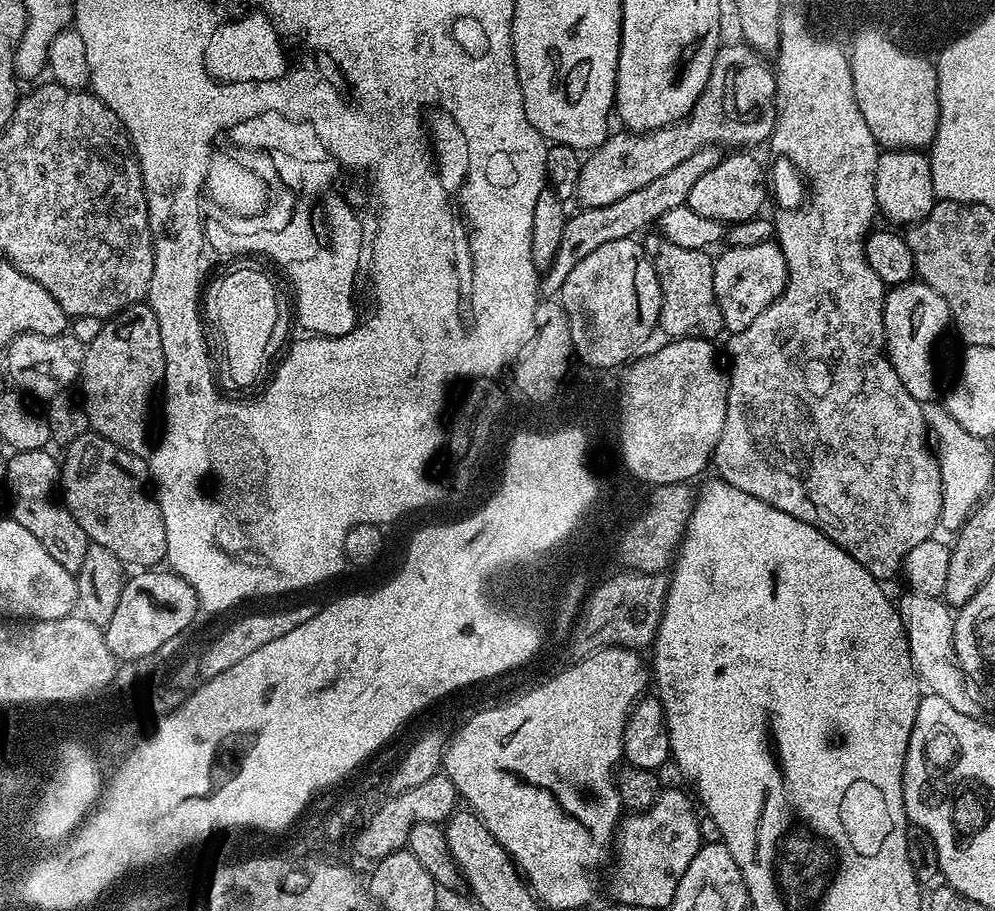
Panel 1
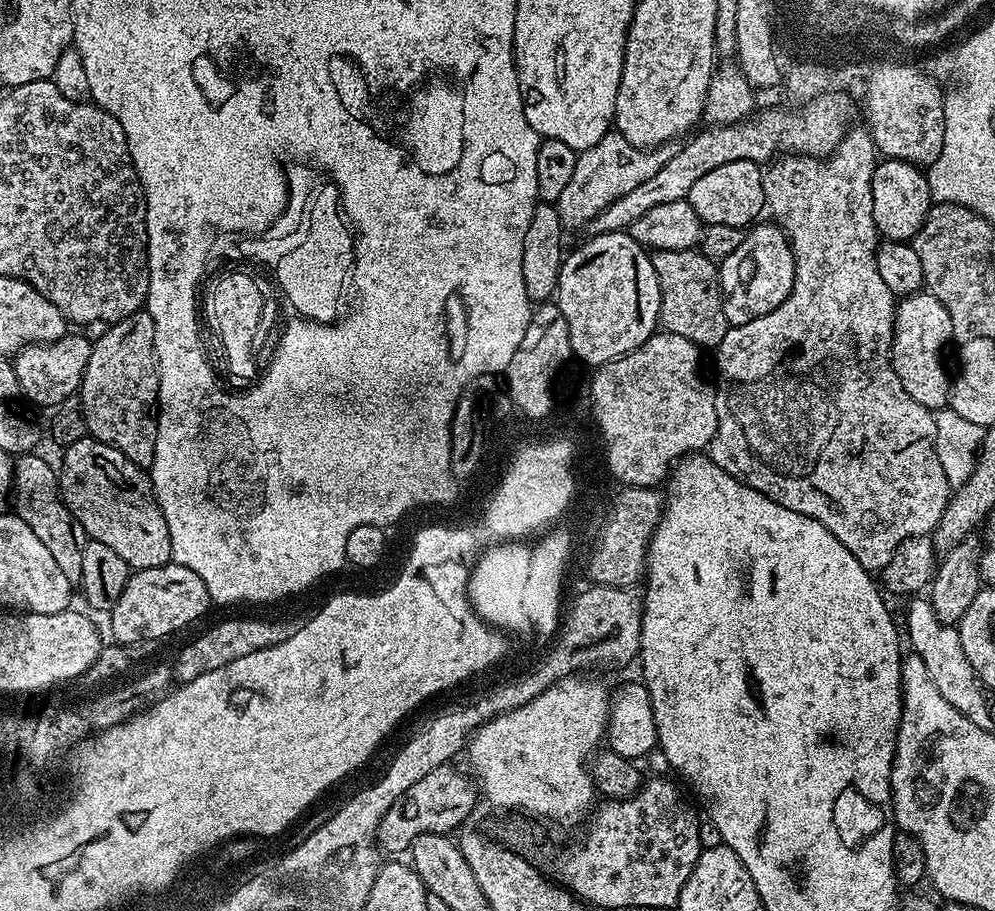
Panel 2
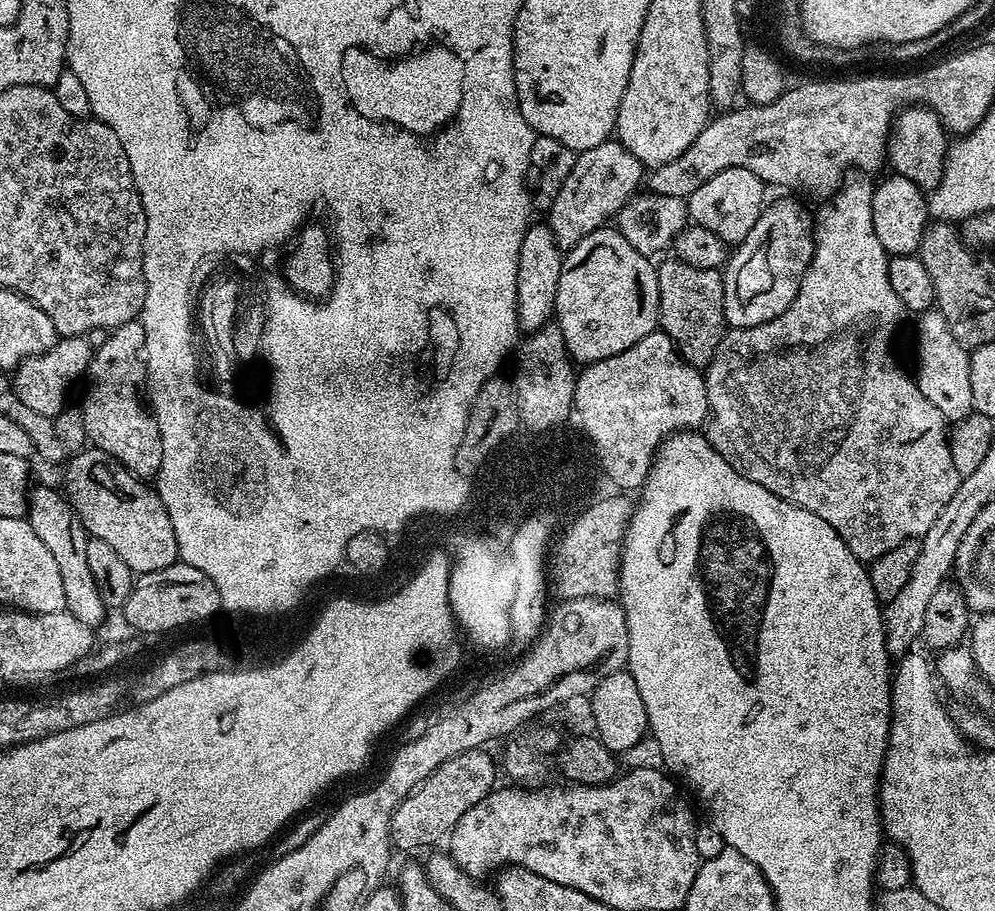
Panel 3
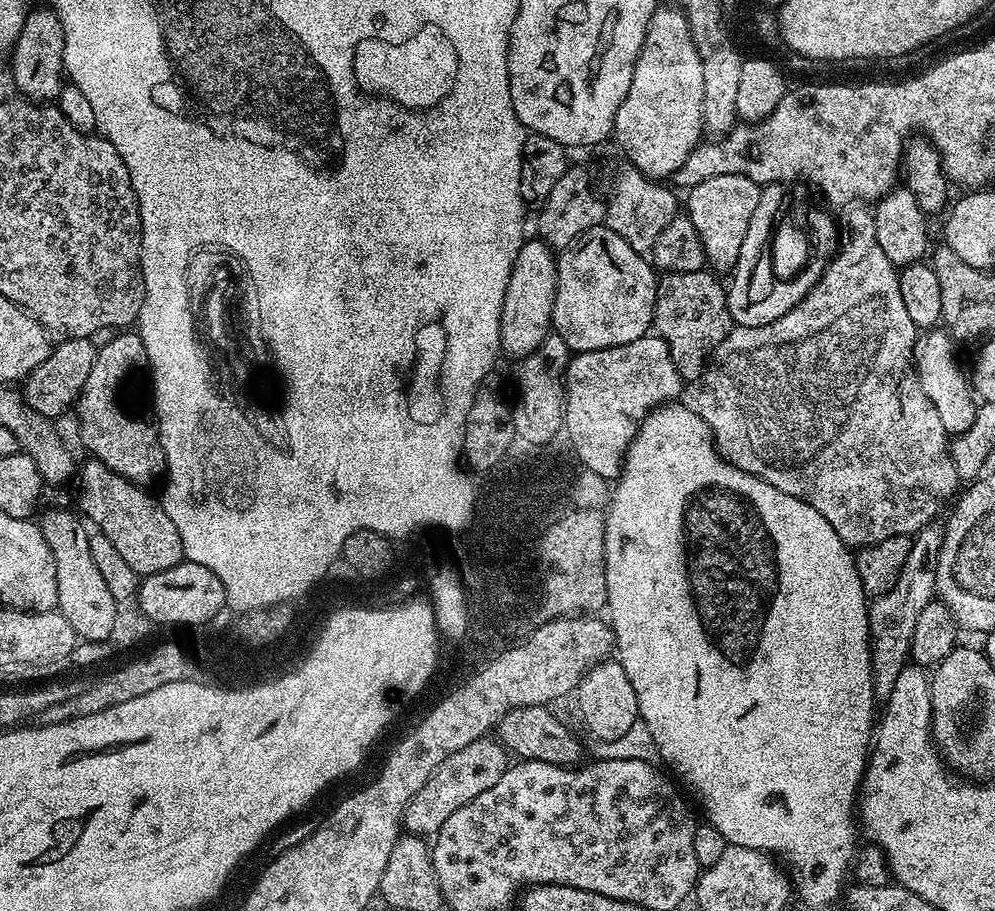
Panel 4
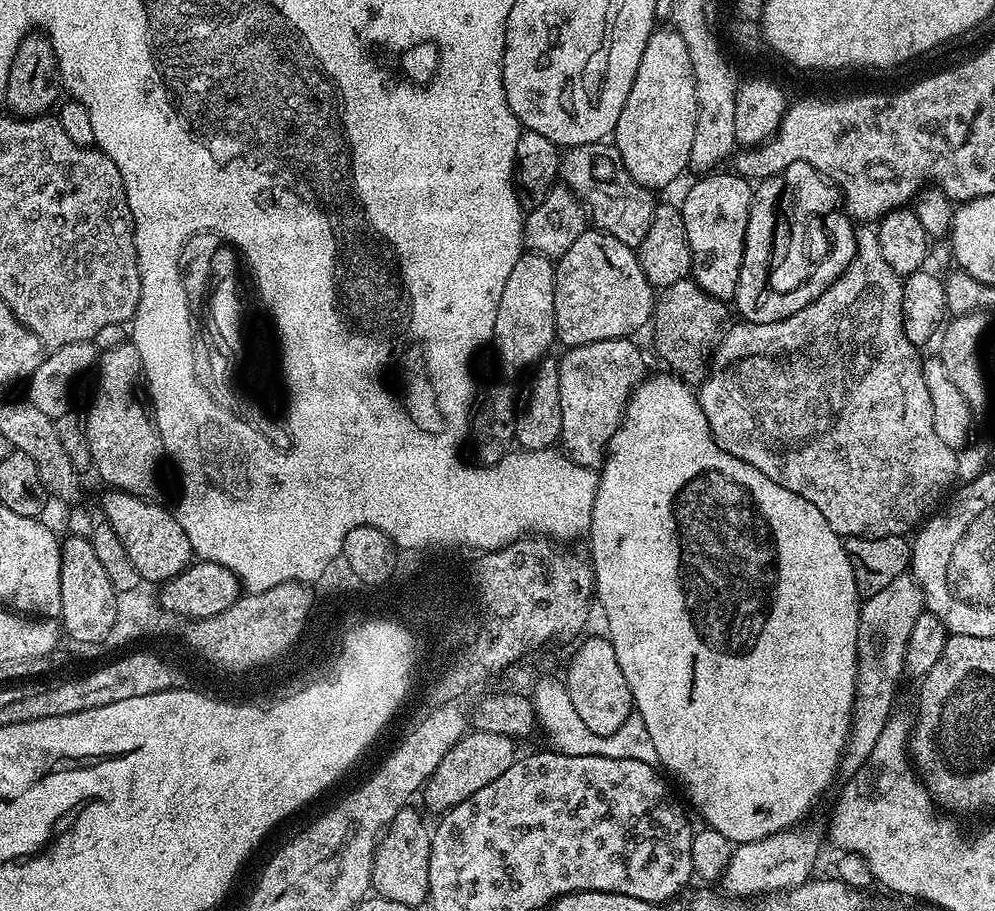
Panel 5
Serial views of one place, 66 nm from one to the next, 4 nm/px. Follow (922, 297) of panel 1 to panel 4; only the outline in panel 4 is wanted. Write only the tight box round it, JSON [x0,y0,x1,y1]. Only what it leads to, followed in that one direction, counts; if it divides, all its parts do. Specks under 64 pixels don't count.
[912,330,978,437]

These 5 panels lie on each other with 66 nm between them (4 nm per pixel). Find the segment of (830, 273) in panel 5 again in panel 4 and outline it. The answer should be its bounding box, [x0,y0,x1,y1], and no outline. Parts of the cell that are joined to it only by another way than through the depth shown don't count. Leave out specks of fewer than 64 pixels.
[726,228,838,328]

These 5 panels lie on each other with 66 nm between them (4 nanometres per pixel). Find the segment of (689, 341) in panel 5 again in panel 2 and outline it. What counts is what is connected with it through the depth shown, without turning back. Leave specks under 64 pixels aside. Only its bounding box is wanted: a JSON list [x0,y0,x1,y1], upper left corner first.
[652,250,729,350]

